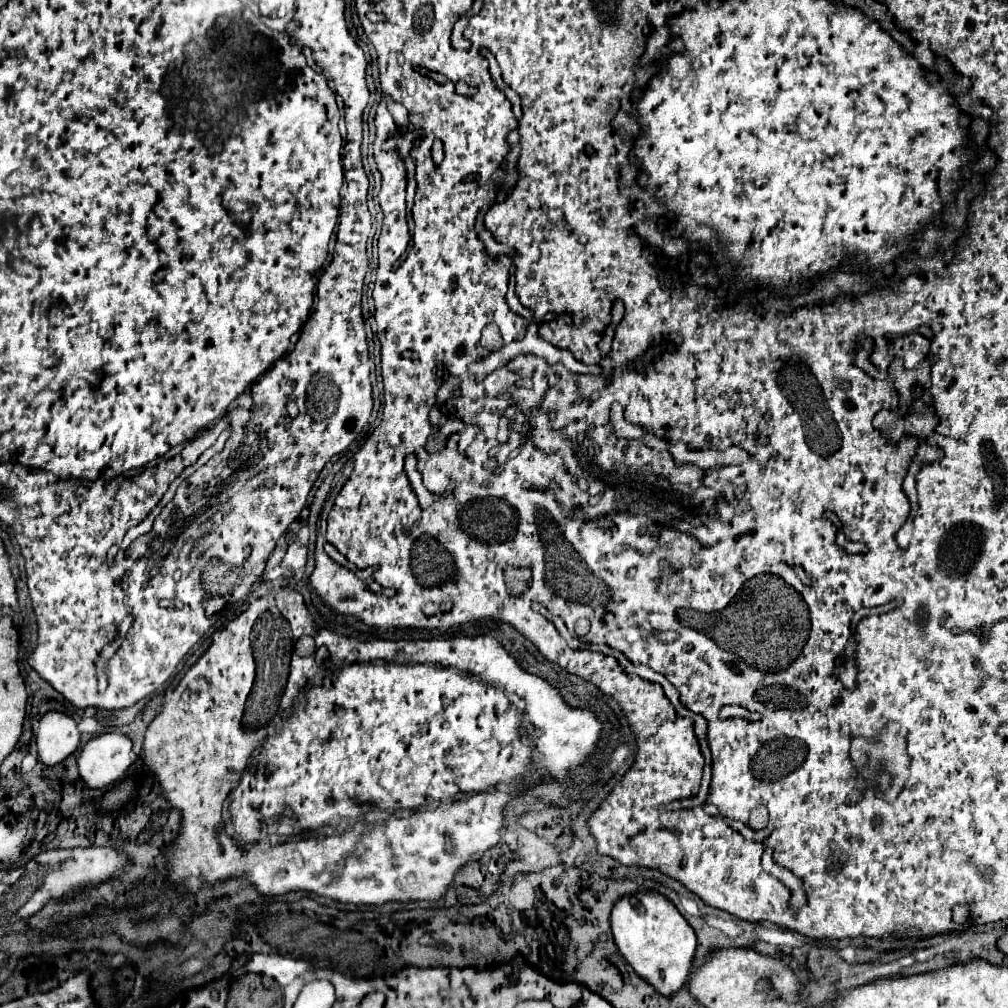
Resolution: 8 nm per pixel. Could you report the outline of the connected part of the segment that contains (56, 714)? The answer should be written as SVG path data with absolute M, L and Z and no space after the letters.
M48 711L46 715L42 715L36 729L36 747L38 747L38 757L44 765L56 765L64 761L70 753L78 749L78 745L80 745L80 731L76 729L76 721L72 717L60 711Z

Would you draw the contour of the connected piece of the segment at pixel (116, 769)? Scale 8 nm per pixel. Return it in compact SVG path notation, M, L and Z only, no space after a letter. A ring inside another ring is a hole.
M122 733L92 737L78 757L80 777L94 789L110 789L132 765L132 741Z

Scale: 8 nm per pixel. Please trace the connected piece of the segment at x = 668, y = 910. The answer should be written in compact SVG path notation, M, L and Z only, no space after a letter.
M638 891L634 895L620 897L612 907L610 927L622 957L642 979L652 983L656 991L670 995L686 985L696 951L696 935L664 895L656 891Z

